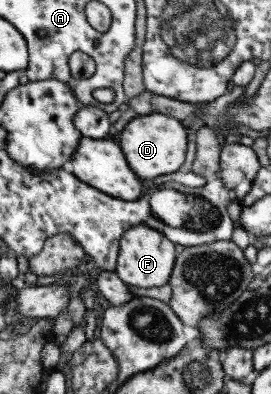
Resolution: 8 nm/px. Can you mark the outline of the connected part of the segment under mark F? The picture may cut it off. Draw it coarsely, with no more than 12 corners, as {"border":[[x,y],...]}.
{"border":[[145,224],[118,241],[127,286],[167,283],[177,245]]}

